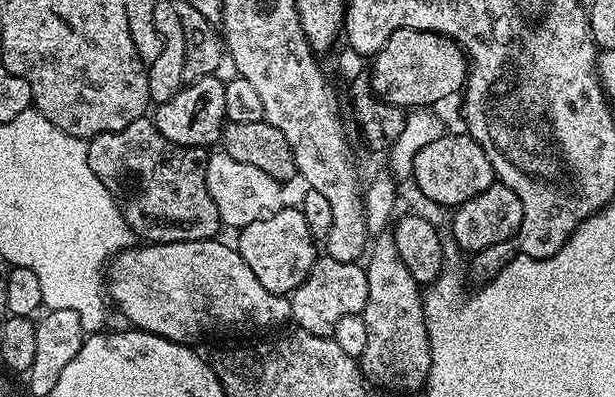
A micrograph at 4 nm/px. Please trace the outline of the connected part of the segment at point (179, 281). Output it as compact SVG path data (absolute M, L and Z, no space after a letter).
M220 239L192 240L174 244L146 243L146 248L130 246L118 253L113 277L108 277L107 288L117 299L117 308L130 320L134 329L150 332L177 344L189 344L218 324L221 328L277 328L289 324L293 311L289 296L267 290L255 278L251 266L243 262L236 247L220 244Z

